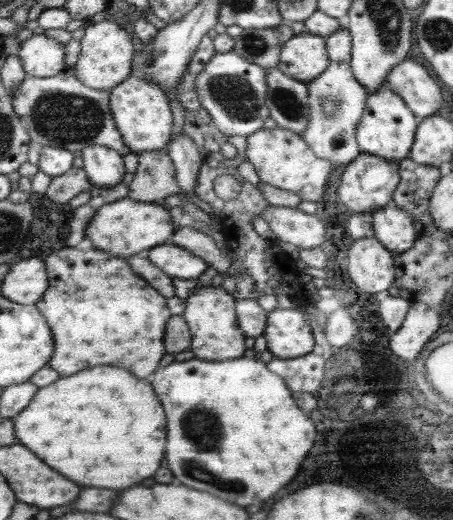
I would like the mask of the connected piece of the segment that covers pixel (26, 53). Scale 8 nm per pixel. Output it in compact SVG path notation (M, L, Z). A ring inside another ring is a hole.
M45 34L25 35L17 55L26 74L33 77L49 78L66 68L64 44Z

